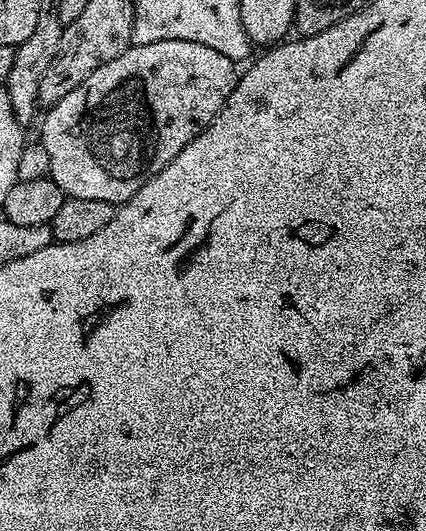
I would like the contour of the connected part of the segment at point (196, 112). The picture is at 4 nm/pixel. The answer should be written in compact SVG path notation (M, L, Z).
M154 41L150 45L127 47L121 55L114 57L114 61L106 61L106 65L94 69L94 73L90 73L90 77L86 77L86 81L82 81L78 89L70 89L70 93L66 93L62 101L47 108L45 115L48 116L40 127L38 142L46 147L47 156L50 157L49 176L61 187L65 196L74 199L90 197L90 201L106 201L113 205L127 203L134 197L134 193L138 193L138 189L142 189L142 185L146 185L150 177L166 169L166 165L170 165L170 161L174 161L174 157L178 157L178 153L182 153L182 149L186 149L186 145L190 145L194 137L198 137L211 125L216 114L226 105L232 90L236 88L236 67L237 64L226 57L226 53L218 53L218 49L210 49L210 45L198 45L194 41Z

